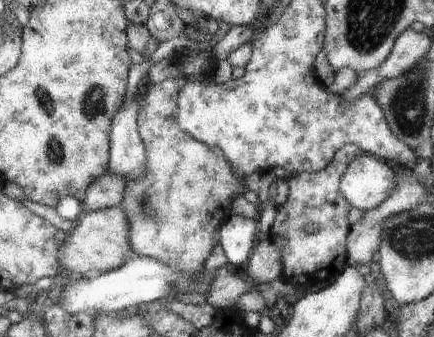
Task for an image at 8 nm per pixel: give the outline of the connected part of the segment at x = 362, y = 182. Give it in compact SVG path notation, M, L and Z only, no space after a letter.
M364 153L348 163L338 181L338 191L346 203L362 211L374 209L392 189L394 170L391 165Z

